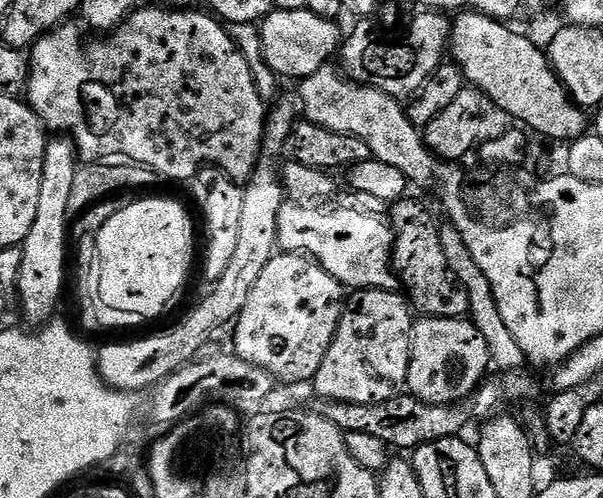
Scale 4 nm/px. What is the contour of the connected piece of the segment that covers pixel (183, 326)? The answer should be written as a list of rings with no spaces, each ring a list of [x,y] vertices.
[[[278,97],[268,107],[265,119],[265,135],[261,141],[261,157],[257,159],[257,166],[253,170],[253,175],[243,186],[243,208],[239,219],[239,236],[235,243],[235,252],[231,256],[231,261],[228,262],[226,270],[223,271],[223,276],[219,276],[219,280],[211,283],[208,287],[209,291],[202,296],[201,303],[190,314],[183,315],[174,326],[169,326],[166,330],[157,330],[154,334],[147,335],[146,338],[137,338],[134,342],[113,342],[110,346],[103,347],[102,350],[98,349],[95,354],[97,370],[108,386],[122,392],[138,392],[137,390],[145,389],[148,391],[150,388],[156,387],[158,382],[165,381],[177,370],[181,370],[194,361],[204,351],[201,349],[208,344],[209,337],[216,330],[223,329],[225,325],[228,327],[230,324],[236,323],[243,304],[247,302],[247,296],[250,295],[251,288],[255,286],[255,280],[259,280],[263,268],[267,268],[267,264],[272,260],[275,251],[278,249],[277,217],[279,216],[279,208],[287,200],[287,191],[283,185],[283,174],[279,169],[279,162],[277,166],[277,157],[284,150],[286,153],[293,137],[293,128],[298,121],[299,102],[296,97]]]

